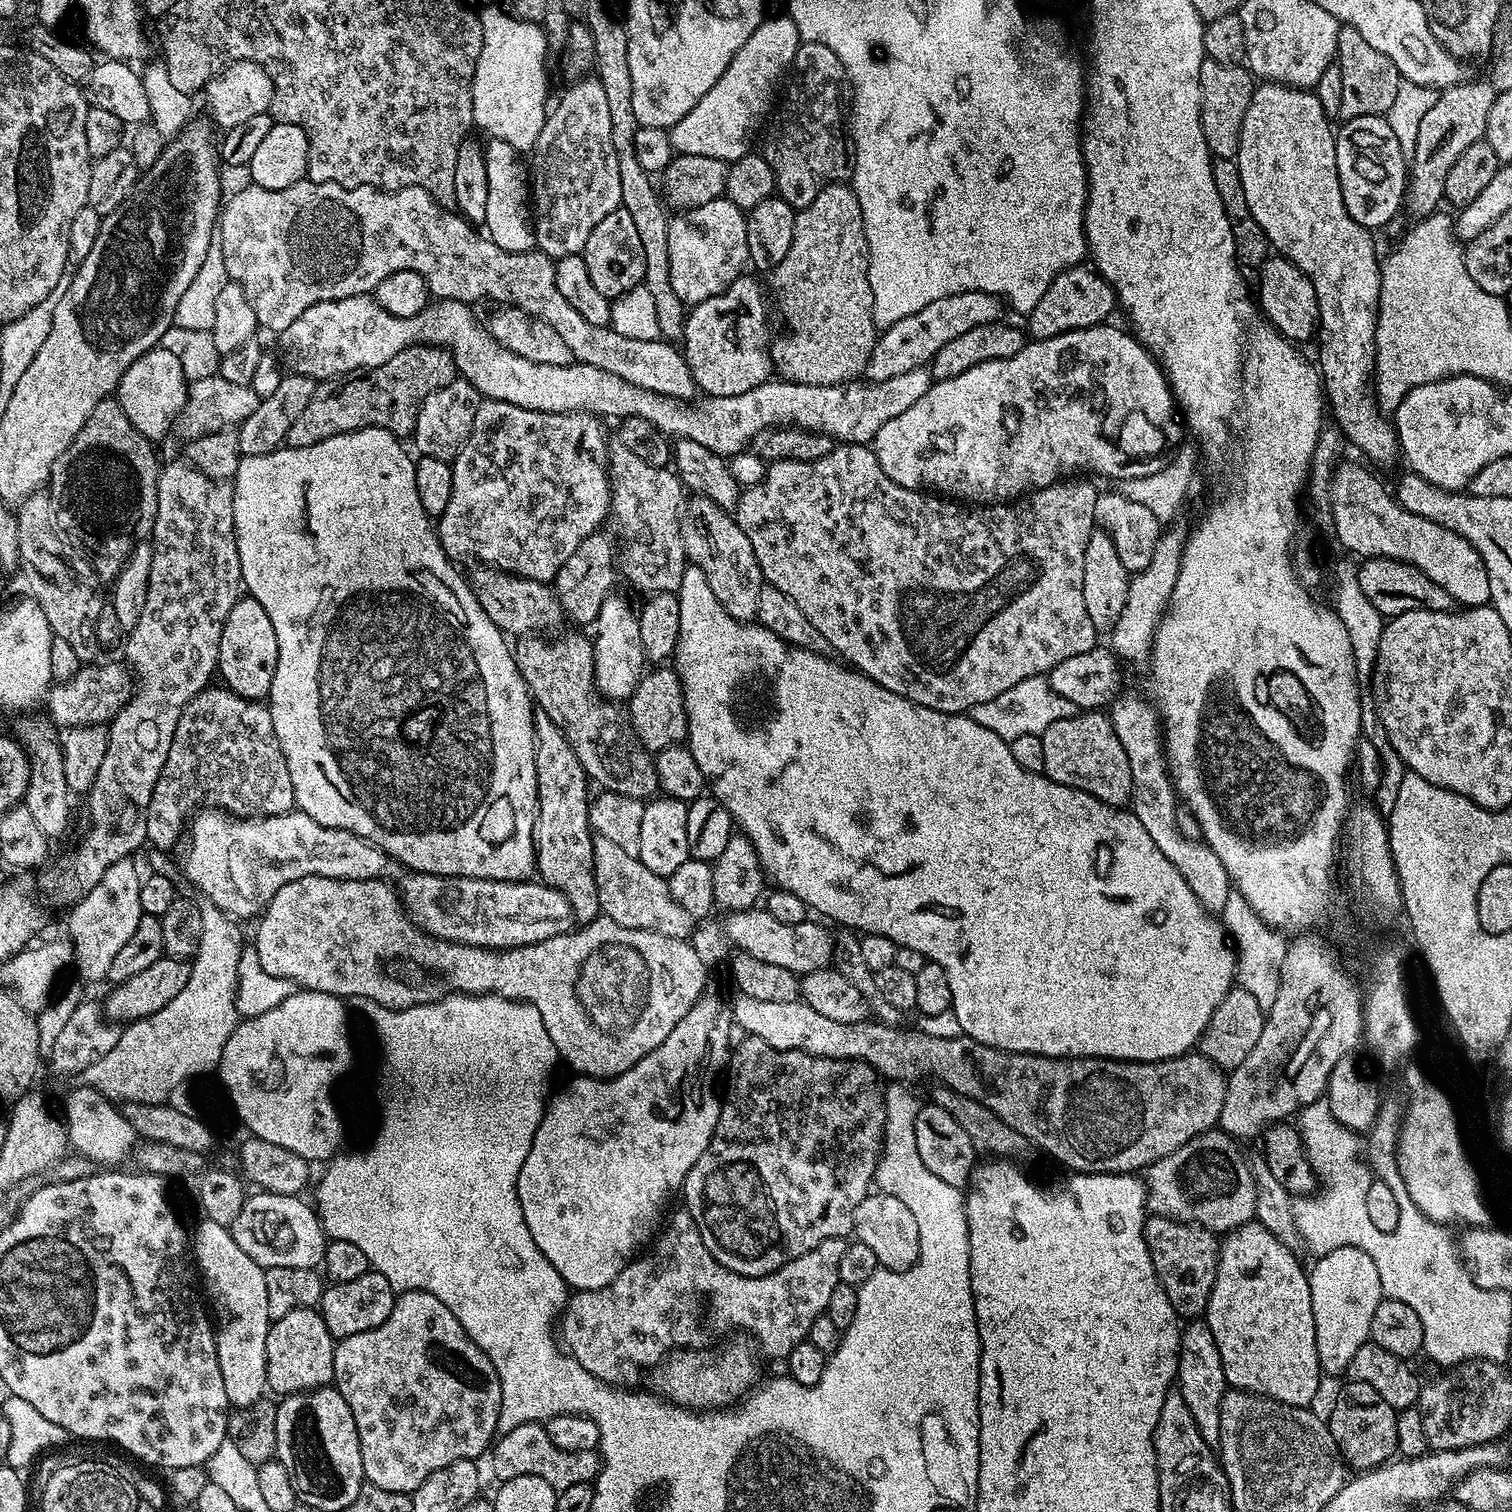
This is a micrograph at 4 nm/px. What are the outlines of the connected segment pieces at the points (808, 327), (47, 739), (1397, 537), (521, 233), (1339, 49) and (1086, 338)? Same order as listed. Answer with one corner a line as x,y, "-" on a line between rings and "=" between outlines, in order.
847,183
826,186
810,206
797,211
794,242
790,242
786,258
771,269
770,276
772,288
780,295
780,304
788,319
788,336
780,336
777,340
775,337
770,344
773,369
783,379
810,386
847,384
863,377
870,354
874,354
878,329
874,322
874,294
870,290
862,206
858,206
858,198
=
44,718
24,720
17,726
16,732
15,735
30,757
30,782
22,801
23,807
28,808
30,814
34,814
42,834
56,838
67,830
68,823
72,820
72,800
74,800
73,793
69,792
66,786
66,770
62,770
61,737
57,729
=
1340,462
1333,474
1334,536
1340,539
1341,546
1357,552
1360,558
1383,556
1416,565
1430,579
1438,582
1442,590
1449,592
1457,605
1469,608
1487,605
1490,601
1490,578
1478,550
1446,526
1438,526
1438,522
1410,514
1410,510
1402,507
1389,489
1388,492
1384,489
1383,482
1371,476
1363,468
1365,465
1360,464
=
489,139
484,148
488,201
486,202
487,235
507,252
530,252
536,243
533,221
530,219
530,192
526,187
526,172
520,169
521,157
510,142
=
1341,24
1336,43
1335,63
1340,64
1340,112
1344,120
1353,120
1363,116
1384,116
1394,106
1394,97
1402,83
1400,71
1382,54
1374,50
1358,30
1349,24
=
1105,322
1096,325
1095,328
1074,330
1045,340
1032,340
1025,343
1021,352
1014,354
1014,358
979,364
966,370
966,374
958,374
958,378
935,381
930,391
922,394
922,398
918,398
918,402
914,402
910,410
898,414
898,418
890,418
890,422
886,422
882,430
878,430
874,451
882,470
886,470
886,474
894,478
894,482
907,488
935,490
945,497
959,498
976,506
1011,501
1035,489
1057,483
1069,474
1101,472
1104,476
1116,476
1115,479
1121,481
1157,472
1160,465
1168,463
1170,456
1164,451
1171,446
1172,439
1179,434
1181,428
1178,423
1178,409
1172,398
1172,389
1164,369
1156,363
1156,357
1149,354
1147,348
1136,339
1135,335
1128,330
1123,332
1120,328
1111,328
1110,325
1111,323

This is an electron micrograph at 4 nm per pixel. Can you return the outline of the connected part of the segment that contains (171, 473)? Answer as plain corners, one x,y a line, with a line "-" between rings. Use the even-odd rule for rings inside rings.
181,460
168,465
165,463
156,483
158,510
150,537
154,554
154,562
150,562
150,587
146,589
146,604
142,606
138,622
127,633
128,645
124,648
123,657
134,673
134,691
128,703
107,725
106,758
102,758
102,766
98,766
98,774
86,796
88,829
76,848
72,868
62,869
57,880
48,888
54,901
67,906
79,903
88,891
97,886
110,866
145,847
150,798
162,774
162,766
166,766
166,754
170,754
170,742
174,742
178,718
185,706
213,683
220,663
222,626
226,622
226,614
230,614
242,595
232,484
210,478
192,467
191,463

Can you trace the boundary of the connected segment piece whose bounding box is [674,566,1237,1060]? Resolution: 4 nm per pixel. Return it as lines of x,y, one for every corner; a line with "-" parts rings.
685,567
678,595
680,597
680,637
674,653
674,661
676,660
674,671
680,676
680,684
684,688
684,708
688,712
686,747
694,754
694,762
698,762
698,770
702,770
705,781
710,782
711,795
724,803
726,810
739,827
740,824
744,827
741,828
743,835
747,836
756,848
760,864
764,867
765,877
771,883
773,880
776,888
786,890
790,894
798,894
798,898
802,898
802,902
806,902
813,913
821,912
825,916
823,917
825,921
833,920
834,923
840,924
836,926
843,926
845,929
855,930
860,934
882,934
901,948
918,950
918,954
922,954
925,961
942,966
942,970
946,970
946,979
950,984
951,1009
957,1015
963,1035
991,1048
1001,1048
1003,1052
1029,1052
1035,1056
1106,1056
1110,1060
1173,1060
1176,1056
1183,1056
1193,1051
1199,1045
1200,1036
1206,1030
1214,1010
1218,1010
1218,1002
1222,1002
1222,998
1226,998
1226,994
1234,986
1237,950
1230,943
1230,936
1224,924
1215,915
1210,914
1208,909
1202,906
1202,902
1198,902
1186,878
1182,878
1182,874
1170,862
1170,858
1162,854
1162,850
1154,844
1154,838
1146,834
1146,826
1138,822
1138,818
1131,810
1104,804
1098,798
1082,790
1062,786
1045,776
1043,772
1032,773
1030,770
1024,770
1011,754
1009,741
994,734
994,730
986,730
986,726
978,726
978,722
974,722
971,715
959,712
939,712
910,702
886,690
881,684
874,682
863,672
857,672
851,666
845,666
843,663
835,664
834,661
827,660
829,658
827,655
811,652
805,648
796,648
795,645
788,644
768,628
736,620
730,614
726,614
722,602
714,598
714,590
710,590
710,582
706,582
706,574
702,574
702,570
698,567

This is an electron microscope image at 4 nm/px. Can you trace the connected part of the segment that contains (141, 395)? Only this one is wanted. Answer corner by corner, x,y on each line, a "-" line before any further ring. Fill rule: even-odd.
161,346
154,347
142,354
122,374
118,399
122,410
126,410
126,418
134,422
134,426
150,441
159,442
164,435
173,431
176,415
188,397
189,381
185,379
178,358

